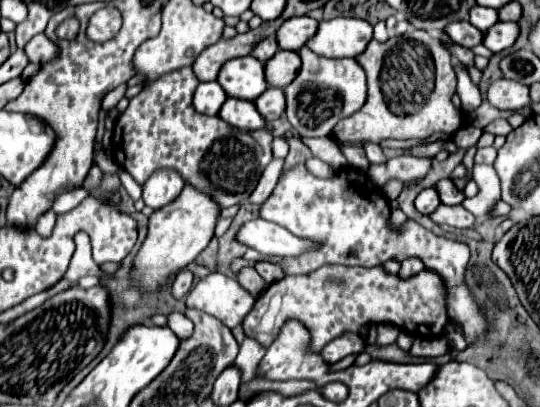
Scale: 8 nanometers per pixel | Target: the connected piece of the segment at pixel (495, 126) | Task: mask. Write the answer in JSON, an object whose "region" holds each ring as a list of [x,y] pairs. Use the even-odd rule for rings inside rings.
{"region":[[[494,120],[494,122],[490,122],[486,128],[484,128],[486,132],[492,132],[492,134],[502,134],[502,136],[508,136],[510,134],[510,130],[512,130],[512,126],[508,124],[508,120]]]}

